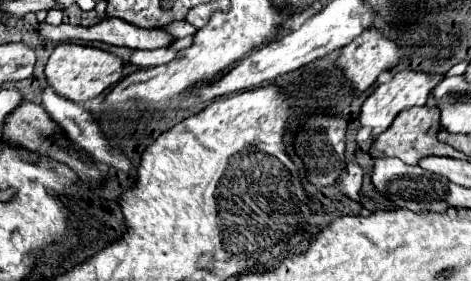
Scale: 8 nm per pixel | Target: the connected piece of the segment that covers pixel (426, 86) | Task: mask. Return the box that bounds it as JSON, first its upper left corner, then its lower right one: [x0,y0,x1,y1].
[359,70,441,136]

